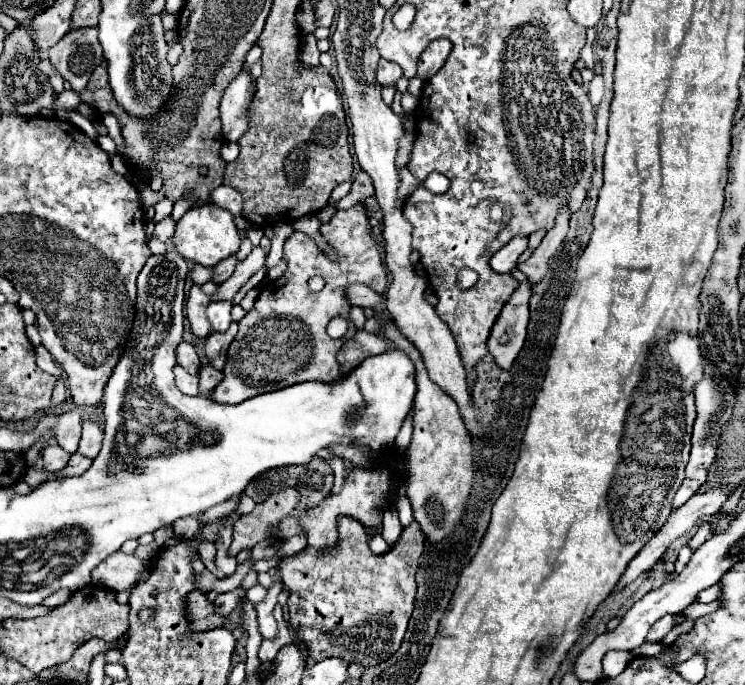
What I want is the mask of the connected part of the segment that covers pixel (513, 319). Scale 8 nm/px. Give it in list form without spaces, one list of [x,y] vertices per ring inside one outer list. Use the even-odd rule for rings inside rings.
[[[523,281],[513,297],[503,307],[499,319],[495,321],[489,337],[489,353],[495,357],[495,363],[503,369],[509,369],[519,355],[529,323],[529,299],[531,285]]]

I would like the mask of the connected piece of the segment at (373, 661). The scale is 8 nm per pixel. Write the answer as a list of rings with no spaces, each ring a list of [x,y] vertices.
[[[341,517],[339,519],[339,539],[341,549],[329,555],[319,557],[313,549],[303,549],[301,553],[287,557],[279,565],[281,579],[285,587],[289,587],[289,613],[291,613],[291,629],[305,649],[309,661],[317,663],[329,657],[345,657],[349,663],[359,663],[363,667],[379,665],[381,661],[389,659],[401,645],[403,635],[407,631],[407,621],[414,610],[415,593],[415,571],[419,565],[419,557],[423,553],[425,537],[421,533],[421,527],[416,521],[404,527],[399,541],[385,554],[375,555],[371,553],[367,545],[367,529],[357,523],[353,517]]]

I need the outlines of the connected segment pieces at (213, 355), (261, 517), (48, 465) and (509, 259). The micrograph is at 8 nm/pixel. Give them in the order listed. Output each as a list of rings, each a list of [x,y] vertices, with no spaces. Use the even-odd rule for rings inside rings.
[[[231,323],[231,327],[225,333],[211,333],[209,341],[205,341],[206,357],[215,369],[222,370],[225,367],[227,351],[235,335],[237,335],[237,323]]]
[[[287,487],[277,495],[267,497],[249,515],[241,515],[233,525],[233,541],[229,547],[229,555],[237,557],[239,551],[251,549],[255,543],[263,541],[267,537],[267,527],[287,517],[289,511],[297,507],[299,499],[301,495],[297,493],[297,489]]]
[[[47,445],[41,457],[43,457],[43,469],[49,473],[57,473],[67,467],[67,461],[71,455],[65,453],[59,445]]]
[[[513,237],[507,245],[503,245],[491,259],[491,267],[497,273],[509,273],[515,269],[519,255],[527,249],[527,237]]]

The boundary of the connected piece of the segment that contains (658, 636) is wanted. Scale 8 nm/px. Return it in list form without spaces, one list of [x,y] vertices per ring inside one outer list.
[[[673,615],[661,617],[657,623],[653,623],[653,627],[651,627],[649,635],[647,635],[647,641],[649,641],[649,643],[659,643],[659,641],[673,629],[673,625],[675,625]]]

